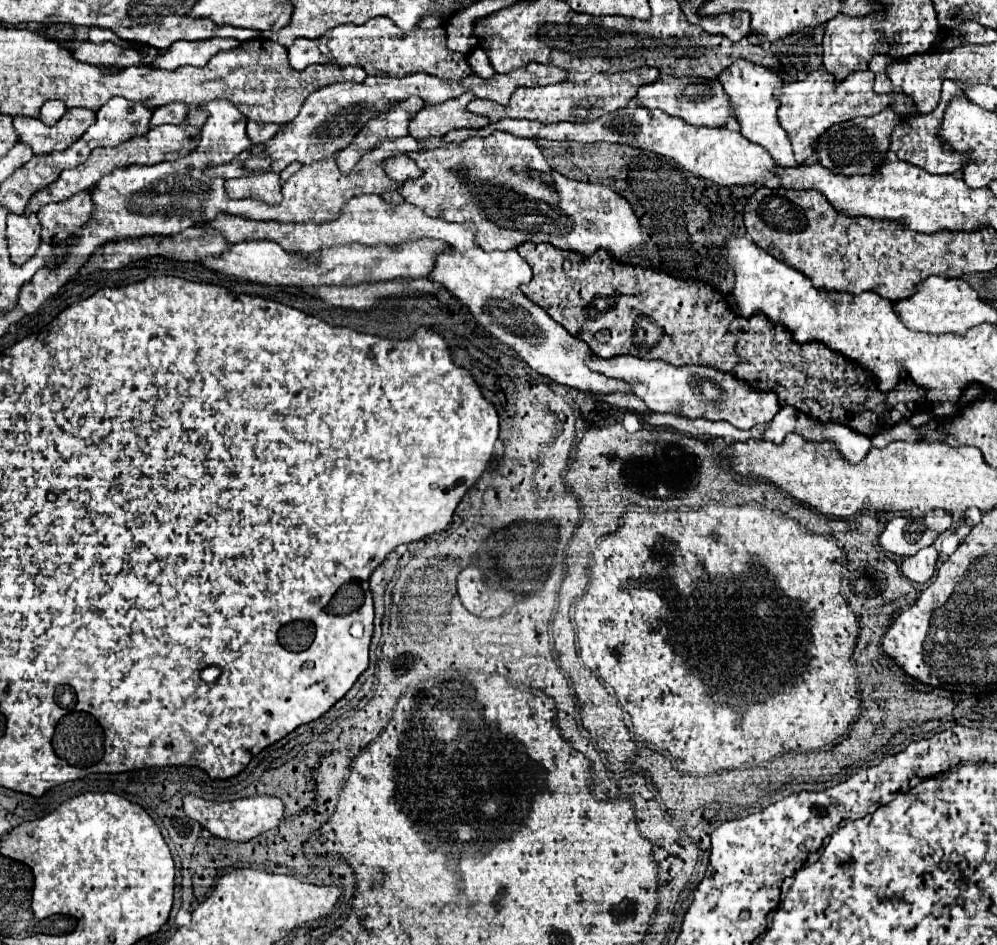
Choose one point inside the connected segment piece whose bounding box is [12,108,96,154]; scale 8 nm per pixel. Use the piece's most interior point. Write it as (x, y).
(43, 140)

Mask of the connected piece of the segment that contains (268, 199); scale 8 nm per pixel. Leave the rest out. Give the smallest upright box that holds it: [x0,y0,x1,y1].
[226,144,282,204]

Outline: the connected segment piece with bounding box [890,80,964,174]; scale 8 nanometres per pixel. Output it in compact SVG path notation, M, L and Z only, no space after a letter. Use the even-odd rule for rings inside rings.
M946 80L942 84L942 98L940 104L936 106L936 110L932 110L930 114L924 116L912 116L912 118L904 118L892 132L892 144L890 150L896 152L896 156L908 164L914 164L930 174L952 174L956 170L962 168L962 156L958 156L952 148L946 148L946 144L940 144L938 140L938 124L942 124L942 112L946 108L946 104L950 102L950 96L964 96L962 90L958 88L956 82Z

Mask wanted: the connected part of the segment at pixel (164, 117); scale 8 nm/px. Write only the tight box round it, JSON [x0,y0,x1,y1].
[150,102,188,126]

